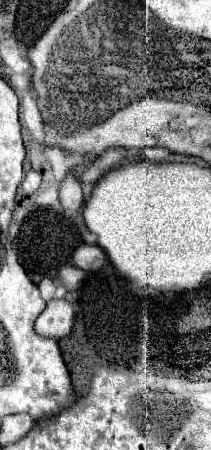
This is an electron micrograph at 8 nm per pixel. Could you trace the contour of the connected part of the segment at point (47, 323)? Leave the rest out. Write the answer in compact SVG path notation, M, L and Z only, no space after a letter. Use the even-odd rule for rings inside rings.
M49 300L47 308L35 320L35 332L43 338L63 338L73 328L73 306L67 300Z

